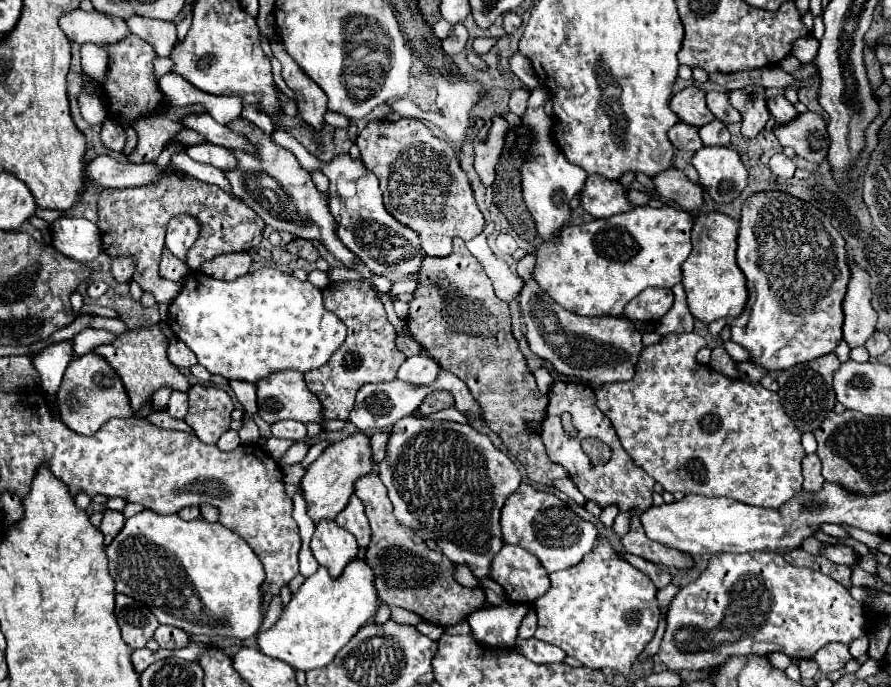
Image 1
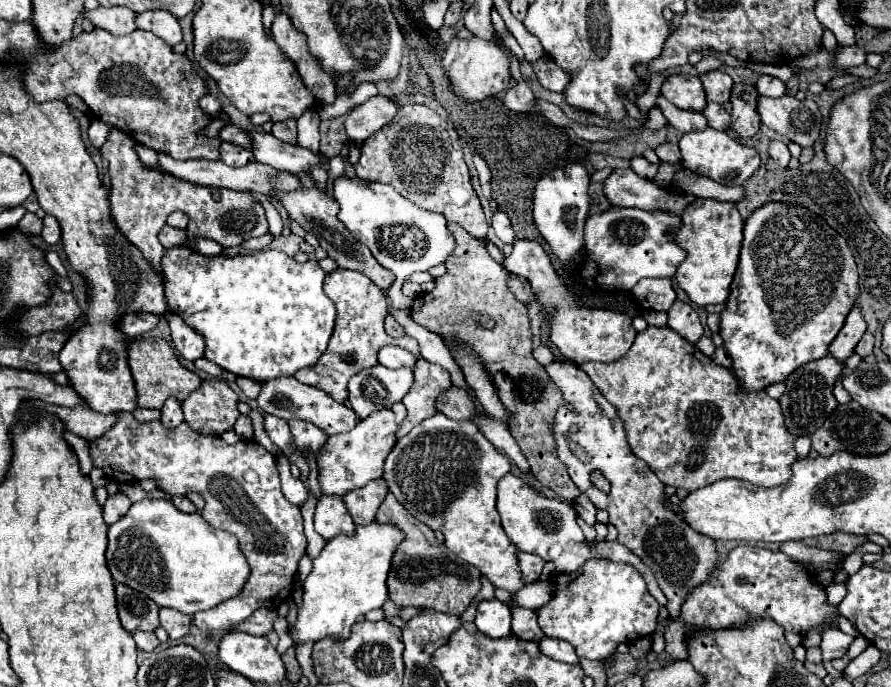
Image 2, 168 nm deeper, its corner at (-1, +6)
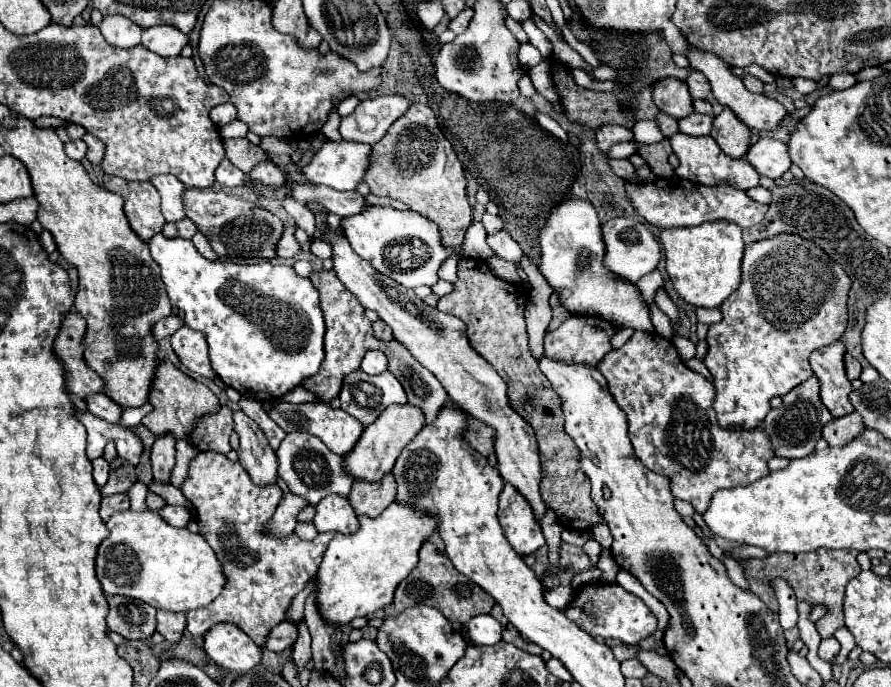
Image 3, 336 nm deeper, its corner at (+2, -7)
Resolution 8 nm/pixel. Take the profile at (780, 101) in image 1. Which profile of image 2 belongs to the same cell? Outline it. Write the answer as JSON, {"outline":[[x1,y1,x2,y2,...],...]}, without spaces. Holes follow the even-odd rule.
{"outline":[[762,74,758,80,756,80,756,90,768,98,778,98,778,96,784,96,786,94,786,88,784,88,784,82,778,80,778,78,772,78,772,76,766,76]]}

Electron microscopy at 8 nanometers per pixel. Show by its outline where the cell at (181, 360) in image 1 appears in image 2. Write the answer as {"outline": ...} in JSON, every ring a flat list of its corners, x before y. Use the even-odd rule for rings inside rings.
{"outline":[[166,312,164,318,170,324,172,330,172,342,176,346,176,350,186,358,186,360,198,360,204,356,204,338,198,332,192,332,192,328,188,328,184,324,184,320,180,320,180,316,176,316,174,312]]}

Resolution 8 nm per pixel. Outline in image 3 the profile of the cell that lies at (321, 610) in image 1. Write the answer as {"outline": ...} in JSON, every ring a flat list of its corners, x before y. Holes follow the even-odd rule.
{"outline":[[397,503,389,505,379,517,359,517,359,529,351,535,335,535,323,555,323,561,319,565,317,577,315,577,315,601,319,615,325,623,333,627,345,627,357,617,369,617,379,609,385,609,393,603,393,591,395,587,411,573,411,569,417,565,417,551,423,545,425,539,437,529,437,521,433,517,427,517,419,511,413,511,411,507,401,507]]}

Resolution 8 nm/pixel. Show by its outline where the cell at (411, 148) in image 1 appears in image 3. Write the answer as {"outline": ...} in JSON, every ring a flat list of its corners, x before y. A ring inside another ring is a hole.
{"outline":[[411,105,407,113,389,127,389,133,373,145,371,163,363,181,373,195,401,201,409,209,437,221,447,245,461,245,465,241,465,233,473,223,473,211,465,197,463,167,427,105]]}

